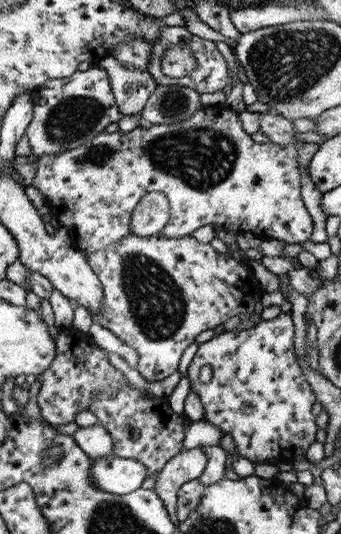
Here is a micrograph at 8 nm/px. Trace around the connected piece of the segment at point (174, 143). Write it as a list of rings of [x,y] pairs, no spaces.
[[[219,105],[212,107],[203,107],[197,110],[182,122],[174,124],[157,124],[148,127],[136,127],[130,132],[116,131],[114,133],[100,133],[90,140],[85,140],[82,145],[58,154],[58,156],[40,156],[36,162],[36,174],[32,178],[32,186],[35,186],[50,202],[50,210],[53,218],[58,219],[63,227],[66,236],[74,240],[76,247],[83,253],[93,252],[93,250],[104,250],[107,246],[122,240],[125,236],[133,233],[131,229],[131,214],[134,207],[140,202],[140,199],[149,192],[161,192],[166,196],[170,205],[170,216],[168,222],[164,225],[159,234],[164,238],[180,238],[191,236],[194,230],[198,230],[200,226],[213,224],[218,229],[239,231],[247,228],[249,232],[262,234],[265,238],[280,239],[287,243],[303,243],[310,238],[313,224],[312,217],[308,213],[302,196],[300,195],[300,170],[298,169],[298,152],[297,145],[274,145],[255,142],[251,134],[247,134],[240,122],[239,113],[234,111],[228,105]]]

